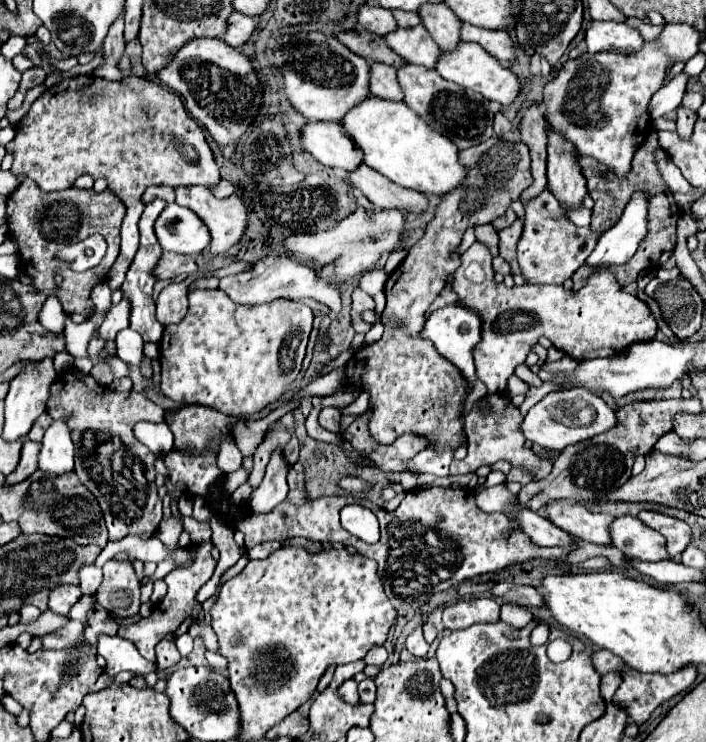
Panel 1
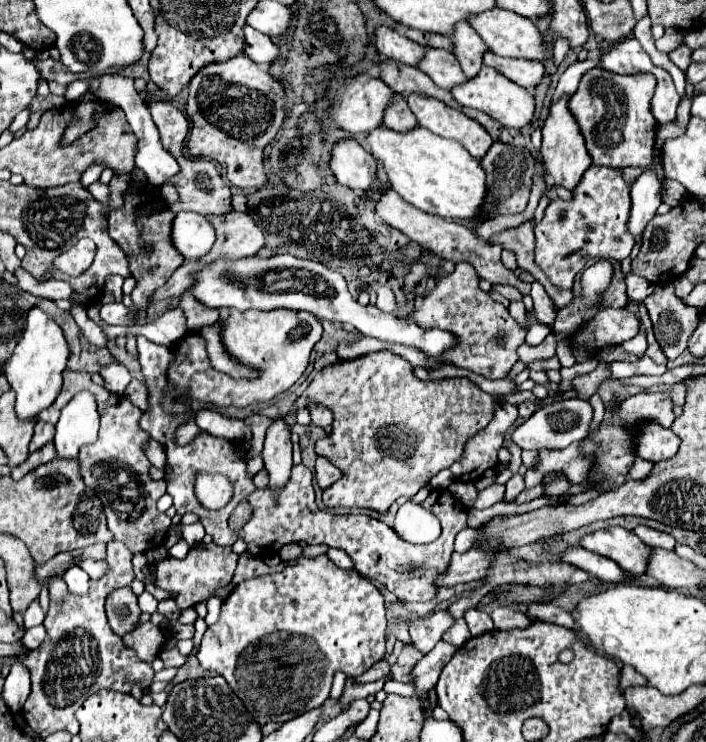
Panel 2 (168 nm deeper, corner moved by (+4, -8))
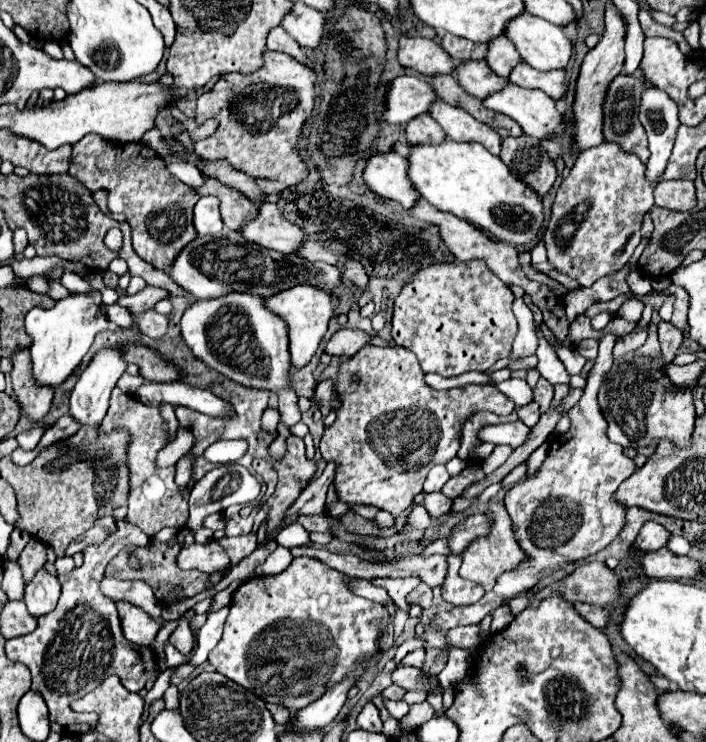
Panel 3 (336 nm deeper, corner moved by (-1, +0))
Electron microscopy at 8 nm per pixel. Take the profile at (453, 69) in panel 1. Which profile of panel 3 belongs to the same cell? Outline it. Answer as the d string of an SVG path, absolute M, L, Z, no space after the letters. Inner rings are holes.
M506 83L500 91L482 99L482 105L490 111L512 117L524 133L544 139L556 131L562 131L562 115L556 111L554 99L540 89L526 89L514 83Z

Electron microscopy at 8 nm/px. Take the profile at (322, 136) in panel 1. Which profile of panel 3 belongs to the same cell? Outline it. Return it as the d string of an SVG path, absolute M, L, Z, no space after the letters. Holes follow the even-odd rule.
M394 151L376 153L370 159L366 159L364 183L370 191L378 193L380 197L398 201L404 209L408 209L418 199L418 193L412 187L406 169L406 157L400 157Z

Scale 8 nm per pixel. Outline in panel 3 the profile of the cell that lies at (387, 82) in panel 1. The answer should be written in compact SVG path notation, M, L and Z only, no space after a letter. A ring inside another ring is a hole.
M428 113L410 119L404 125L404 133L408 143L440 143L440 139L446 137L442 127Z

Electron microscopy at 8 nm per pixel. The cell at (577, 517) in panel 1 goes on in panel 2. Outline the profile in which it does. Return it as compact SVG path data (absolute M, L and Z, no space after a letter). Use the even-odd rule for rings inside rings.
M609 527L591 533L583 537L581 545L593 553L613 559L619 567L623 567L623 571L633 577L645 575L647 559L651 557L651 549L643 545L641 539L633 535L633 531L627 531L623 527Z

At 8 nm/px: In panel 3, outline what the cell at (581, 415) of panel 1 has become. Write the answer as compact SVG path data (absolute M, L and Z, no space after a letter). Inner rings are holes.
M514 421L514 423L504 423L504 425L492 425L492 427L484 427L478 437L482 441L488 441L488 443L504 443L504 445L510 445L512 449L518 449L520 445L526 443L530 435L530 427L526 427L522 421Z

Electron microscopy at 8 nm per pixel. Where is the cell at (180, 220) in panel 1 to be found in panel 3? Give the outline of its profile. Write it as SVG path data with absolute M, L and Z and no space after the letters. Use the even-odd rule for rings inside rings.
M202 197L194 207L194 227L198 235L218 235L224 227L216 197Z

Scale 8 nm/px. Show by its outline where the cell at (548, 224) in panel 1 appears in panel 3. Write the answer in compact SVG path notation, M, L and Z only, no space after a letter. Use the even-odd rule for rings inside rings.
M602 143L600 147L582 151L570 169L570 175L562 181L556 191L556 199L552 205L552 215L544 233L544 243L548 251L548 261L556 271L566 273L576 279L582 287L590 287L596 279L618 271L632 257L634 249L640 245L640 225L642 217L654 205L654 185L644 177L646 165L632 153L622 151L616 143Z

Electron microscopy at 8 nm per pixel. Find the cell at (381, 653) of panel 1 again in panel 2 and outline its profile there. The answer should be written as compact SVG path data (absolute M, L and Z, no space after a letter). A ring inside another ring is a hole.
M385 659L377 661L369 671L365 671L363 675L357 675L355 681L359 683L367 683L367 681L375 681L375 679L383 679L385 675L389 675L389 663Z

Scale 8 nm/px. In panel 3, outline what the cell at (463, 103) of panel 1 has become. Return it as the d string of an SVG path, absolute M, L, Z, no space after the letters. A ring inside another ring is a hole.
M436 99L430 107L430 117L440 123L446 137L456 139L456 141L478 141L492 155L500 153L500 143L502 143L500 135L492 127L476 121L464 109Z

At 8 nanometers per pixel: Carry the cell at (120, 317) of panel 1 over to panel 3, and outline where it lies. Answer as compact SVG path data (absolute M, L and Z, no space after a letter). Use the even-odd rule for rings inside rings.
M86 135L72 145L72 155L68 173L84 181L92 193L98 189L110 193L110 211L126 215L126 223L132 229L132 247L138 257L154 269L170 269L180 251L196 237L192 209L200 195L178 179L172 179L164 163L148 147L140 147L140 143L112 145L100 135Z

